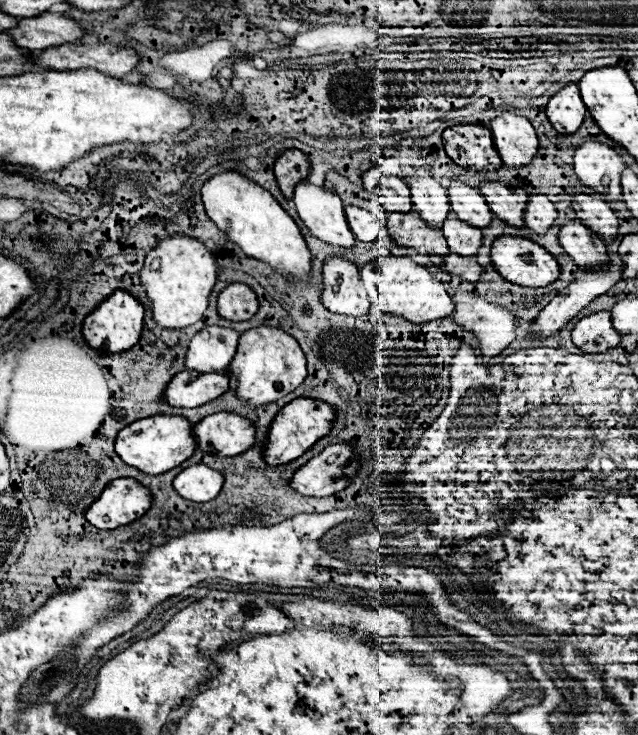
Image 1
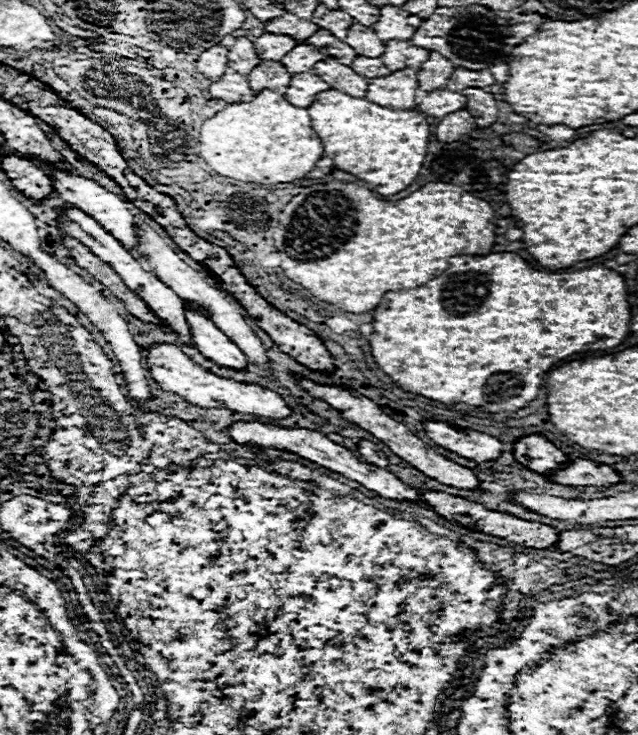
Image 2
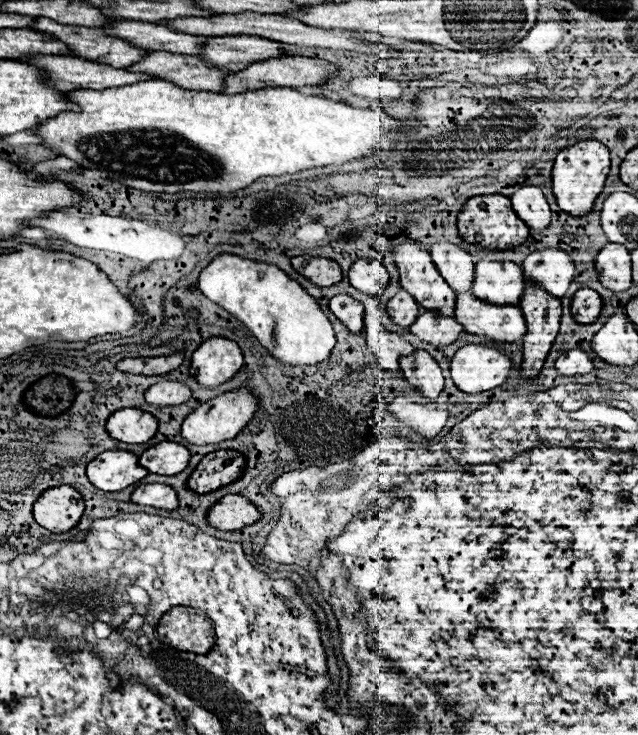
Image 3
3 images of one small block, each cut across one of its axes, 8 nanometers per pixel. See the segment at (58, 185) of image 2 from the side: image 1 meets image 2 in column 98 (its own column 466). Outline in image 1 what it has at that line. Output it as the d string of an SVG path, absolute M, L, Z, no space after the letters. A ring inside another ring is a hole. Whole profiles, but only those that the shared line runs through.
M452 180L450 188L448 188L448 196L450 196L450 206L452 206L452 212L466 224L474 226L474 228L488 228L490 222L492 222L492 212L484 200L484 196L458 182L458 180Z

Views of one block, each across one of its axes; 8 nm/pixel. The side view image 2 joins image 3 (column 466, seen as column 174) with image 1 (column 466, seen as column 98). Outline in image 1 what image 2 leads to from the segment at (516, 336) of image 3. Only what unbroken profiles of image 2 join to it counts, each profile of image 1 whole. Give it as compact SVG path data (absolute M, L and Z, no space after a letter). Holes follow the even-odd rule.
M448 216L442 226L442 232L446 236L446 242L452 254L458 254L464 258L478 254L478 248L482 244L482 232L478 228L472 228L462 220Z

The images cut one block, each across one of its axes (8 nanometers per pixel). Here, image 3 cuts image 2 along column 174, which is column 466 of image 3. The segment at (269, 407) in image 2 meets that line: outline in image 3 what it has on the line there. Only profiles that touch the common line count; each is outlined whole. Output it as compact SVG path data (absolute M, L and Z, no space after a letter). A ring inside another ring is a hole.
M468 344L454 354L450 372L458 390L478 394L500 386L508 378L510 360L498 348Z

